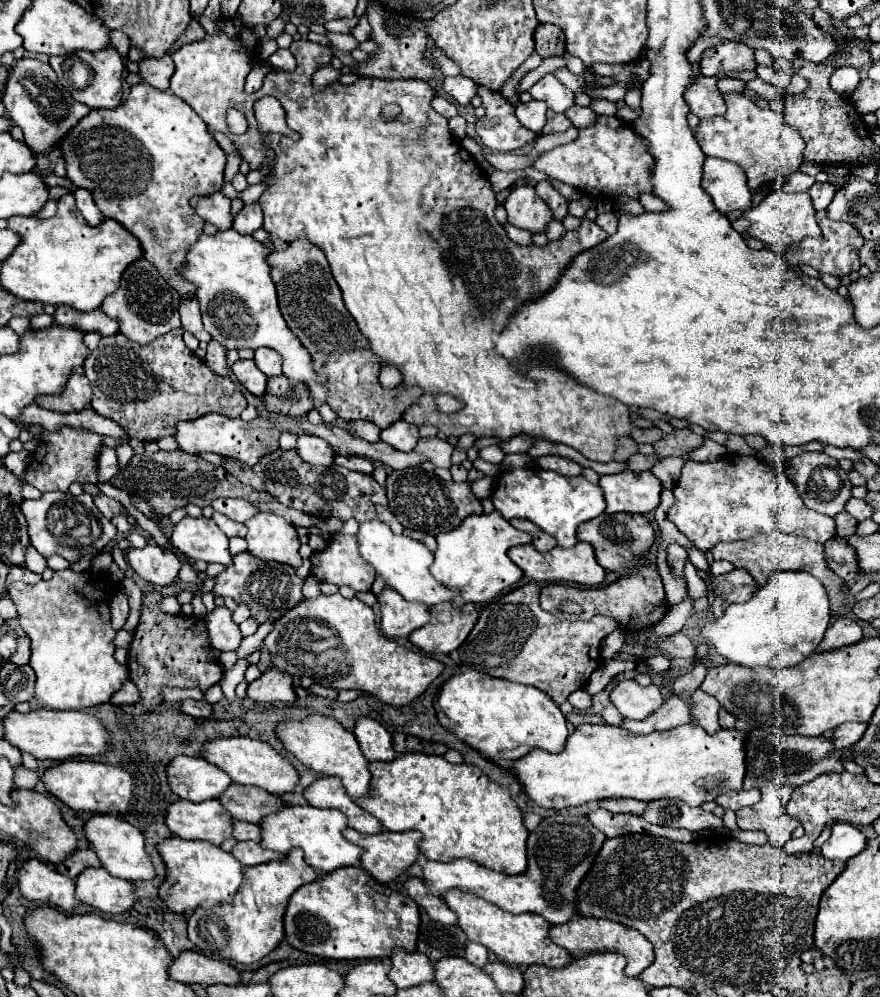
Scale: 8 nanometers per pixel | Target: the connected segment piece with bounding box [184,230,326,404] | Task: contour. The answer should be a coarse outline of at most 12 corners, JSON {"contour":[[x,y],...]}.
{"contour":[[234,230],[202,234],[184,278],[228,350],[268,346],[316,404],[310,354],[286,326],[270,250]]}

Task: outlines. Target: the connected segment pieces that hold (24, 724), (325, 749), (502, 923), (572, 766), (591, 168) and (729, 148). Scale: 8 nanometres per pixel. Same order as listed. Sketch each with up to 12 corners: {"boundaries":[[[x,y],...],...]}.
{"boundaries":[[[12,710],[4,740],[38,760],[106,752],[102,722],[74,710]],[[282,720],[284,750],[356,800],[370,790],[368,760],[340,722]],[[458,888],[444,894],[472,942],[506,964],[572,960],[540,914],[510,914]],[[580,724],[514,762],[544,808],[740,790],[744,730]],[[596,116],[534,168],[594,198],[654,194],[652,152]],[[746,94],[700,120],[706,156],[742,166],[750,190],[804,162],[804,140],[782,114]]]}

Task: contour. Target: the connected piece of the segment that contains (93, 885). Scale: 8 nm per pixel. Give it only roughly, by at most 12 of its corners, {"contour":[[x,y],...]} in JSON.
{"contour":[[104,868],[76,878],[76,898],[102,912],[134,904],[128,880]]}

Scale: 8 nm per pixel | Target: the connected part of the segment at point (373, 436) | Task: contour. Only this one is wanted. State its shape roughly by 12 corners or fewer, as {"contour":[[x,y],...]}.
{"contour":[[362,420],[346,424],[356,436],[378,442],[380,428],[372,422]]}

